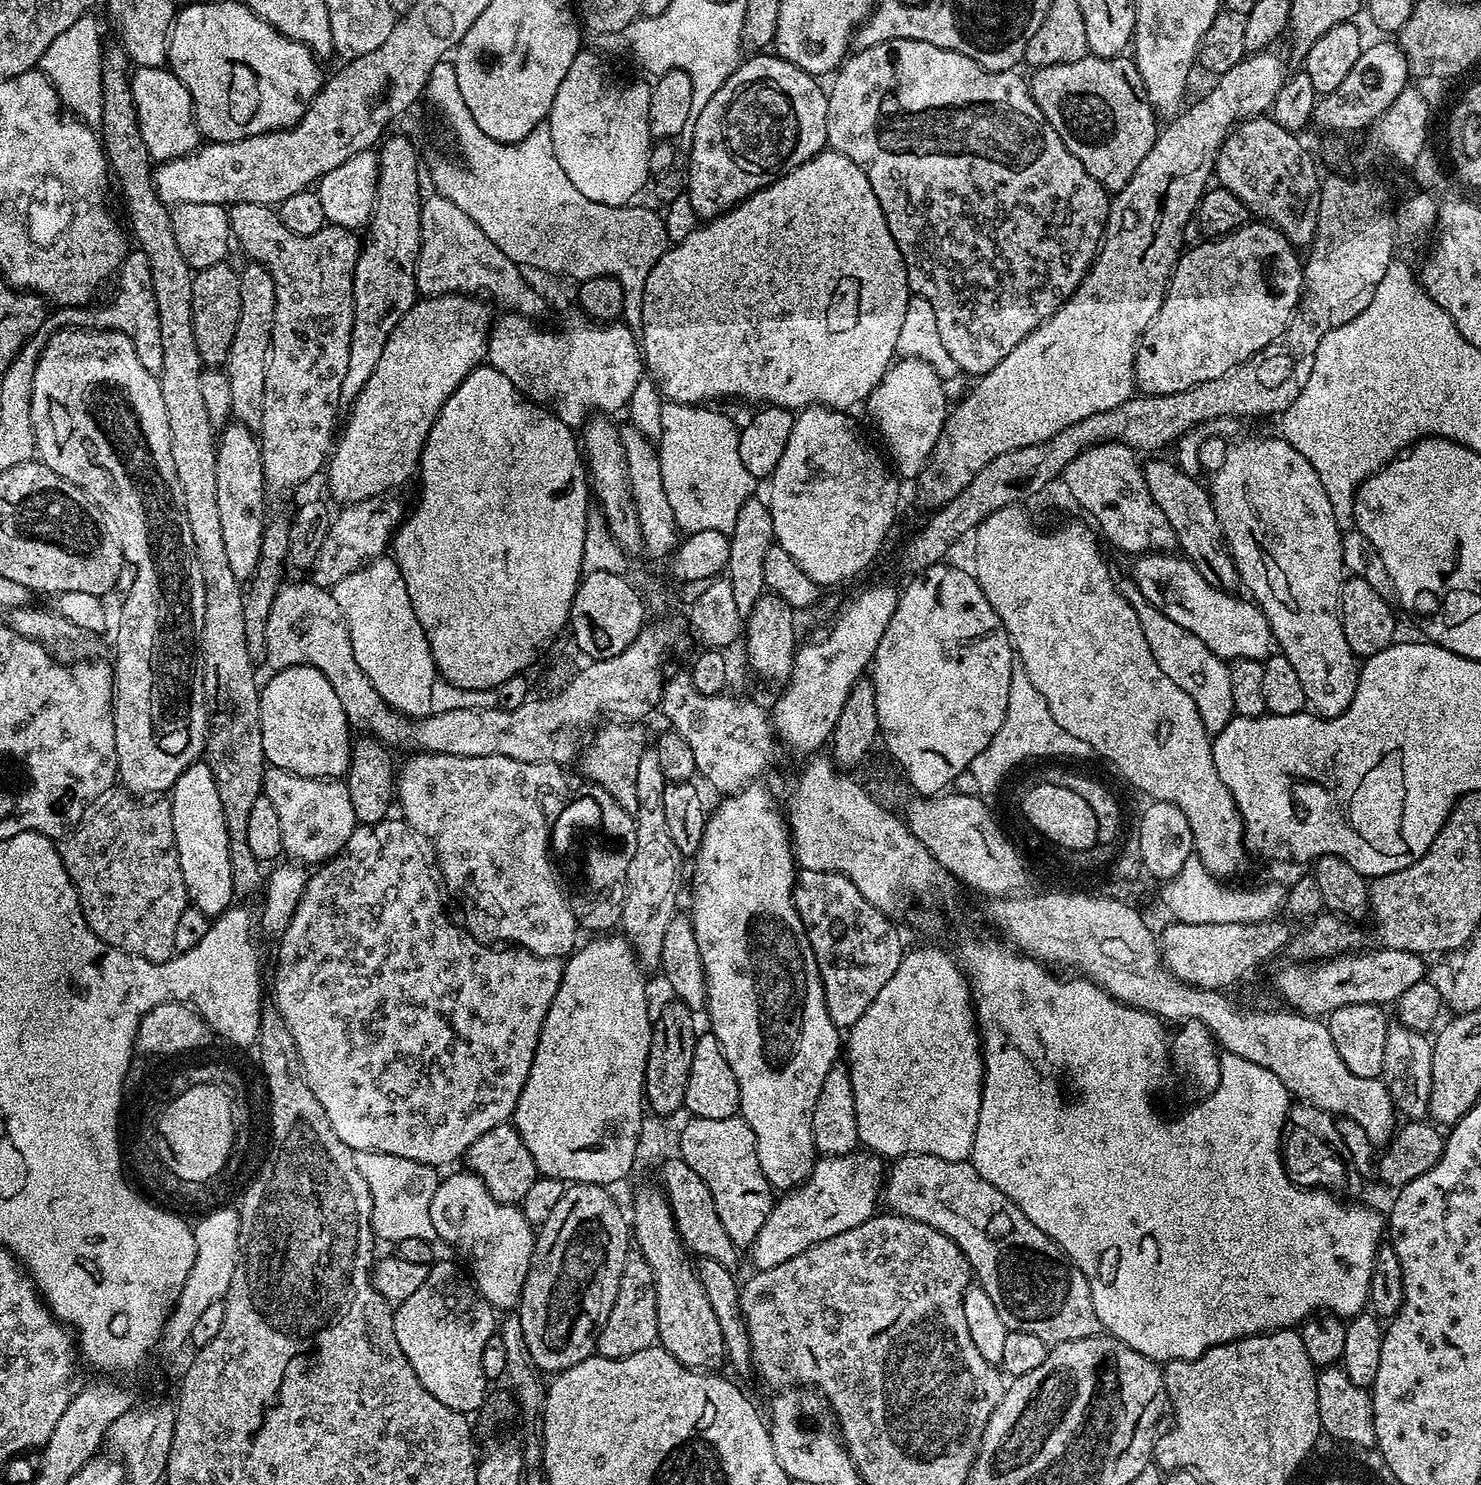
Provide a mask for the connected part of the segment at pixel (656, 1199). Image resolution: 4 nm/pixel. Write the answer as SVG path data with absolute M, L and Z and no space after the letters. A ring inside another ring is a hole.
M659 1187L644 1188L632 1200L630 1232L635 1247L650 1262L658 1298L659 1347L665 1348L678 1362L697 1370L719 1369L725 1359L722 1326L714 1316L714 1306L698 1278L690 1253L680 1239L670 1202Z

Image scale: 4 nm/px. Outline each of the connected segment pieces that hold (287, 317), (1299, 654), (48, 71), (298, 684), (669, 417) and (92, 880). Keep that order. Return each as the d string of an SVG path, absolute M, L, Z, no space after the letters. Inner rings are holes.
M242 202L233 204L228 208L228 221L232 231L232 239L242 251L248 255L249 261L262 265L270 270L270 278L274 278L274 294L276 305L274 306L274 330L272 331L272 349L268 352L268 369L266 370L266 398L262 401L262 422L258 429L260 441L260 453L262 454L262 470L264 471L264 491L269 497L284 496L287 492L295 490L299 484L304 484L316 471L325 467L330 453L334 447L334 432L337 429L336 408L341 407L339 391L342 385L342 378L346 375L346 366L349 361L351 324L354 322L354 302L352 301L352 276L355 274L355 264L358 262L362 240L351 228L343 228L337 224L328 224L318 234L309 236L295 236L282 226L280 213L275 207L267 204L255 204L254 202Z
M1279 435L1276 436L1248 436L1245 440L1234 441L1233 444L1227 444L1226 441L1212 436L1208 441L1205 439L1200 445L1200 468L1212 475L1209 480L1206 480L1206 487L1209 496L1212 497L1214 514L1218 514L1218 522L1222 526L1224 541L1228 543L1232 561L1236 563L1243 591L1262 610L1262 614L1272 631L1275 647L1287 658L1290 666L1294 666L1294 671L1298 673L1308 704L1319 715L1327 718L1342 714L1346 710L1346 706L1350 706L1350 702L1354 702L1354 690L1358 690L1358 678L1360 677L1360 664L1357 656L1350 650L1350 642L1346 642L1344 623L1340 617L1340 591L1346 579L1342 546L1340 545L1342 526L1334 518L1334 506L1330 506L1330 498L1326 498L1326 490L1322 486L1322 481L1318 479L1314 466L1310 466L1310 462L1306 462L1306 458L1302 458L1302 454L1298 454L1298 450L1294 446L1290 446L1288 440L1281 438Z
M95 15L78 18L70 30L62 30L46 54L42 54L39 71L47 76L58 94L61 105L78 120L98 122L102 118L102 43L100 44L100 24Z
M305 664L281 668L271 675L268 681L263 681L260 690L260 725L265 761L273 768L281 768L302 778L335 780L343 777L351 765L354 736L346 718L346 710L342 702L338 702L338 694L334 694L334 686L318 669Z
M661 403L662 434L658 441L660 473L662 487L666 490L666 499L670 501L670 510L674 510L674 522L681 533L698 530L718 530L731 534L734 522L738 522L738 510L748 500L753 499L752 484L754 477L742 463L742 454L738 454L740 428L728 416L715 412L712 406L695 404Z
M114 786L106 794L98 797L90 807L84 811L84 819L59 841L60 857L66 866L66 874L70 874L70 878L76 887L76 893L80 899L80 909L88 923L88 929L94 934L98 934L98 938L102 938L102 942L106 942L110 946L114 946L118 950L128 952L131 956L137 956L143 960L148 960L152 964L164 964L167 960L171 960L176 947L174 946L174 934L178 923L178 917L182 915L182 910L190 907L188 899L188 891L186 890L186 882L182 878L182 866L178 862L178 850L176 849L176 839L174 838L174 818L172 817L172 801L168 798L152 798L145 802L143 799L137 798L131 792L123 787Z

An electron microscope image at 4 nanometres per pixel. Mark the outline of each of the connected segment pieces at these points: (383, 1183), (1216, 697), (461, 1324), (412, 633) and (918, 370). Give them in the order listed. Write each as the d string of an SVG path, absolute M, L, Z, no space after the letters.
M381 1152L356 1153L358 1174L366 1178L366 1186L372 1199L372 1231L377 1241L402 1238L432 1240L436 1236L434 1222L430 1218L430 1202L442 1179L441 1173L431 1164L419 1164L410 1158L398 1158Z
M1136 594L1131 597L1134 610L1138 614L1138 622L1142 622L1142 630L1146 634L1146 642L1166 678L1170 682L1178 682L1198 708L1198 714L1202 718L1204 728L1209 734L1220 732L1232 720L1232 699L1230 698L1230 674L1229 665L1219 660L1215 654L1208 649L1206 642L1194 638L1190 630L1182 630L1178 622L1170 622L1162 610L1158 610L1144 596Z
M444 1260L433 1263L425 1282L406 1301L395 1305L394 1338L398 1338L398 1346L402 1346L402 1354L414 1366L414 1374L418 1374L418 1382L438 1398L438 1402L450 1406L450 1410L473 1414L485 1407L490 1396L490 1382L486 1374L482 1374L482 1349L490 1338L498 1332L498 1312L484 1297L476 1291L476 1285L466 1275L459 1263L451 1264Z
M385 554L376 560L369 560L364 567L346 574L342 582L333 584L330 591L334 602L338 602L346 626L350 630L354 662L362 666L362 674L370 678L374 690L378 690L378 694L387 702L388 707L406 717L432 715L432 695L436 692L436 680L438 681L436 663L432 657L430 642L422 630L422 622L418 622L414 606L410 606L410 594L406 594L406 582L402 582L402 570L398 570L395 559Z
M910 357L897 359L868 395L866 409L868 408L881 438L884 439L883 451L887 459L901 477L919 477L936 448L940 431L944 428L950 411L944 388L945 381L940 380L934 367L918 357Z

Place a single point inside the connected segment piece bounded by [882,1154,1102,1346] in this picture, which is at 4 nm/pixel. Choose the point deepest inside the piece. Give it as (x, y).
(1035, 1287)

